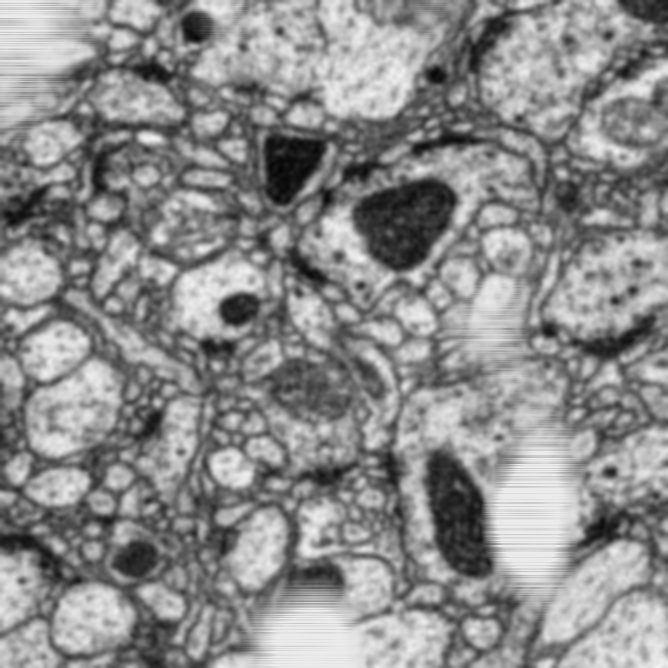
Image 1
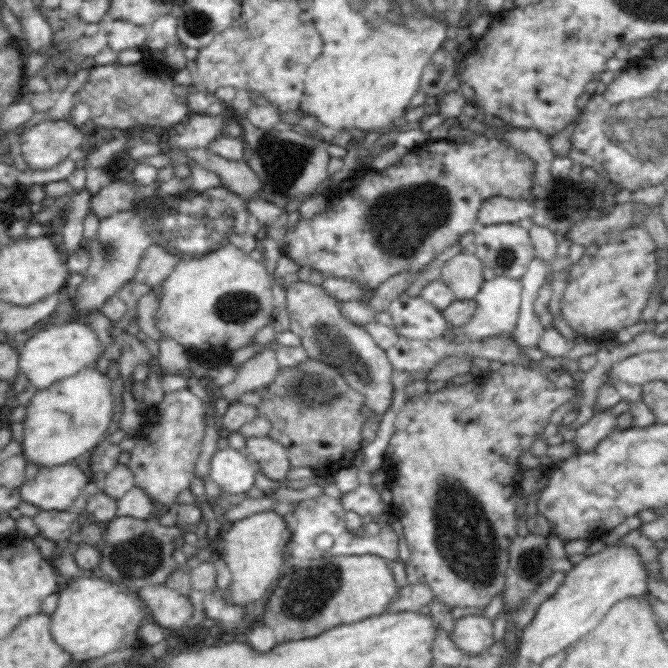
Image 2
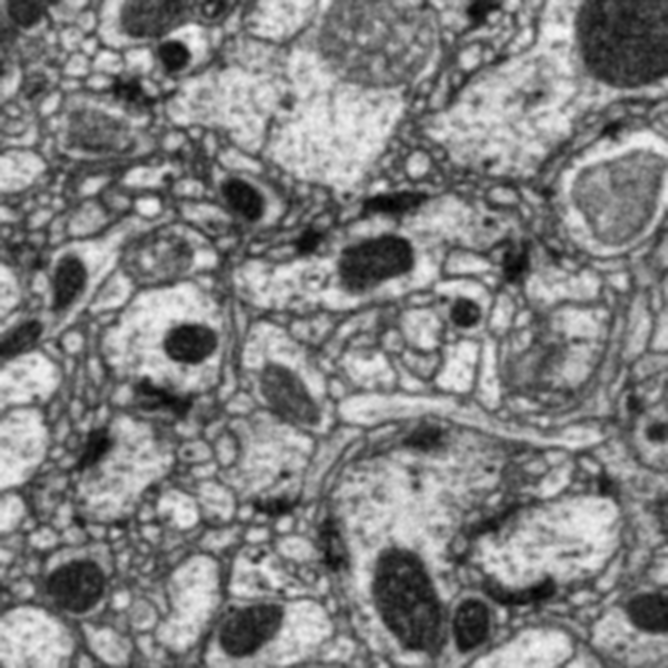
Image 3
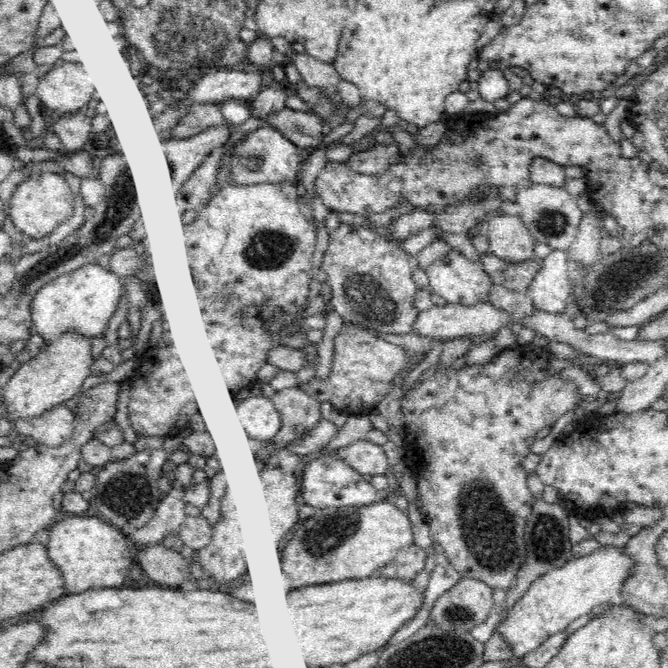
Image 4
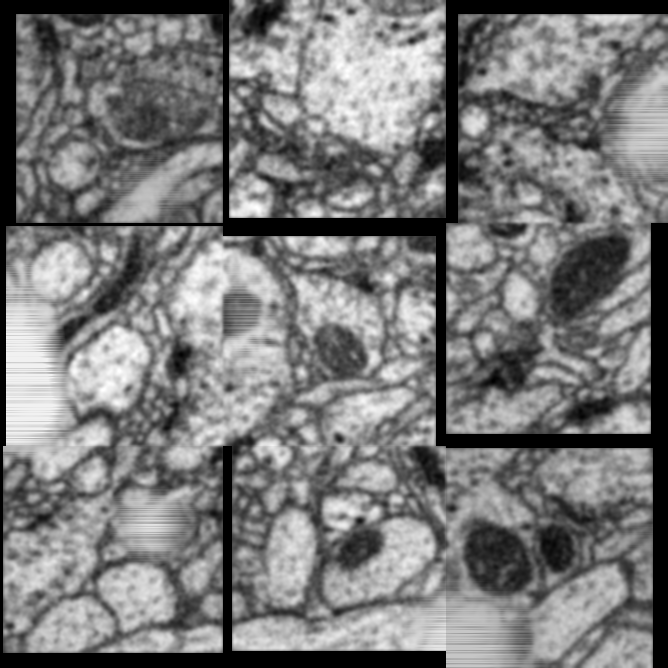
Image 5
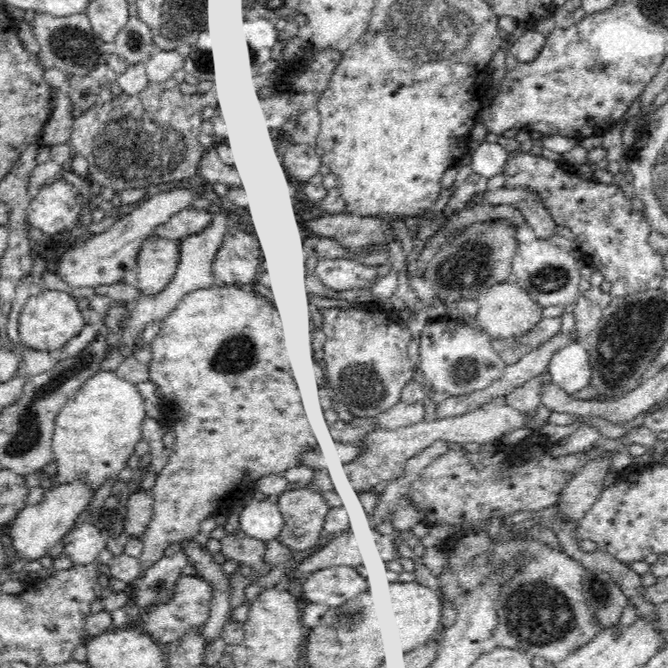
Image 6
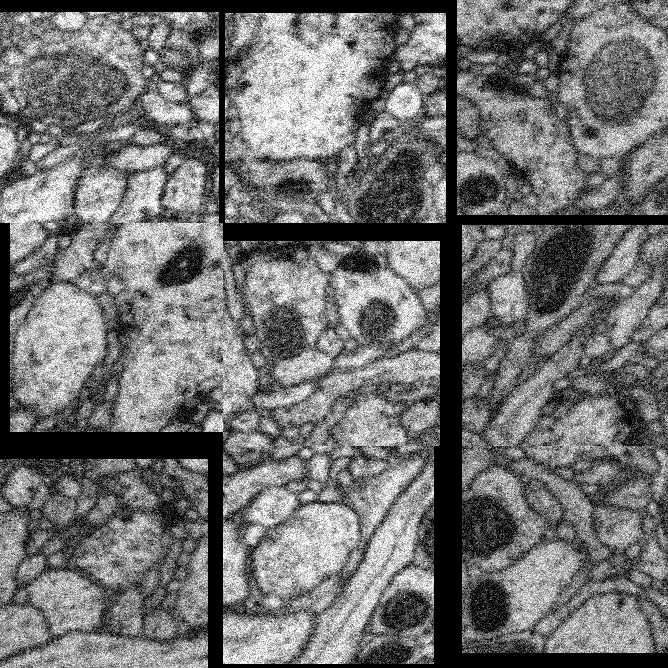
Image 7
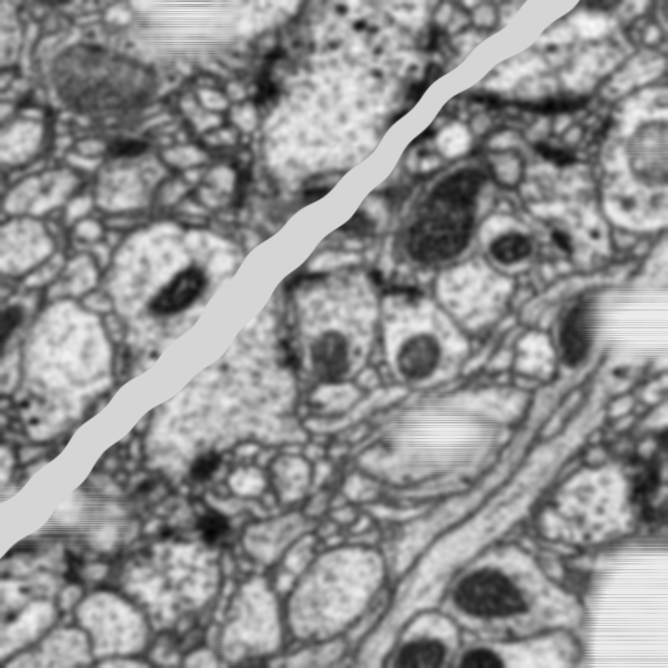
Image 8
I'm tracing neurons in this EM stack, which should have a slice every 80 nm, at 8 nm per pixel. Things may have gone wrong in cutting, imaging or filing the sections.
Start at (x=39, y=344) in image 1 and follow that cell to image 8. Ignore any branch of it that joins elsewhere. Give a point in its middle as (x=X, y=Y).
(x=68, y=359)

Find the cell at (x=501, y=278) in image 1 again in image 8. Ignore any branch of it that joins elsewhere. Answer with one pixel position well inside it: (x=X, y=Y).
(x=535, y=356)

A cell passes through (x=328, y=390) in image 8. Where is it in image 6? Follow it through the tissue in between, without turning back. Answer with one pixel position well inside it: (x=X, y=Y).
(x=400, y=416)

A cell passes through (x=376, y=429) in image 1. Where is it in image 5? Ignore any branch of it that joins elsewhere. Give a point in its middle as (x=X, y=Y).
(x=343, y=325)

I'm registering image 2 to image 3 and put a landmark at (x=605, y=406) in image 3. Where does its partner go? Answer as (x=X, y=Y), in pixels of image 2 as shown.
(x=651, y=340)

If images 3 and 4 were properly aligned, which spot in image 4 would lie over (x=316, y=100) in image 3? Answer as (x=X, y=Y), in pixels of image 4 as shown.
(x=395, y=13)

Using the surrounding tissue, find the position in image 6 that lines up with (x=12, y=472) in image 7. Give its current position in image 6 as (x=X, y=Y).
(x=74, y=531)

